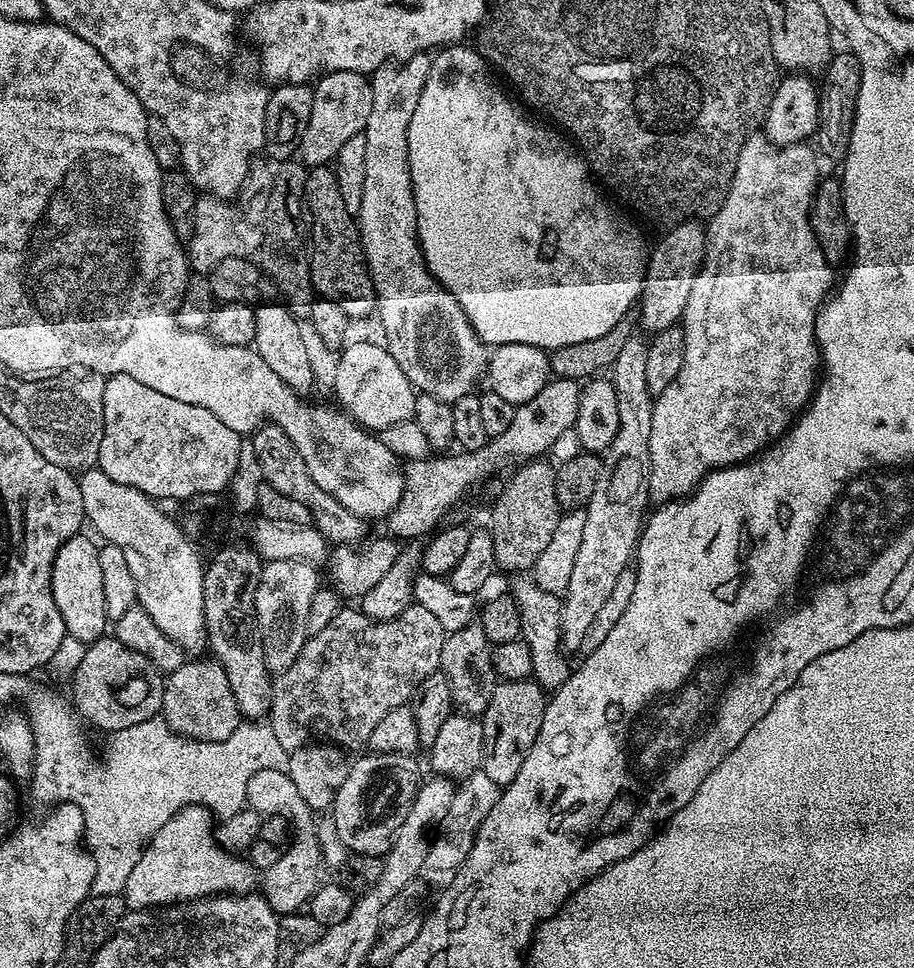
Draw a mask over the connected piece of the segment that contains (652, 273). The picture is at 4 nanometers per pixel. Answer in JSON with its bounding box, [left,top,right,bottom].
[638,221,707,333]

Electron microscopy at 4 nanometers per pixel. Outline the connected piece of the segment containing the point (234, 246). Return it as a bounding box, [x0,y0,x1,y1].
[186,188,267,274]

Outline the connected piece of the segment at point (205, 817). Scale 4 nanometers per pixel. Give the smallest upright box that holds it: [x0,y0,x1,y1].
[122,804,257,910]

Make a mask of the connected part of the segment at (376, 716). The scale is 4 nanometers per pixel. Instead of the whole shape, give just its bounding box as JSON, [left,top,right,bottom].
[270,603,446,753]

